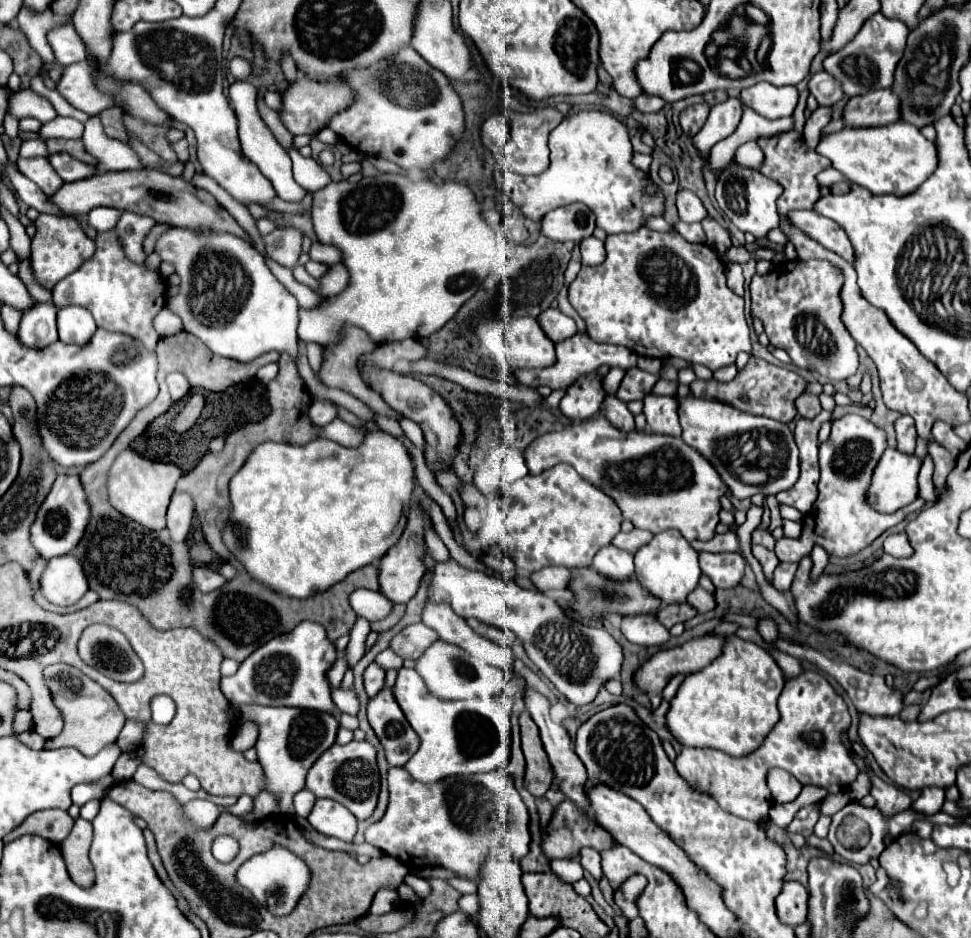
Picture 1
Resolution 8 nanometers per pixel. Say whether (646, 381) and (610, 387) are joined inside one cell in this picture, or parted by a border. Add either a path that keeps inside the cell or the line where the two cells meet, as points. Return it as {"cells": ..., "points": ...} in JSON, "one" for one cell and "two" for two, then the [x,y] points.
{"cells":"two","points":[[615,395],[617,393],[617,390],[619,389],[622,379],[625,377],[626,371]]}

